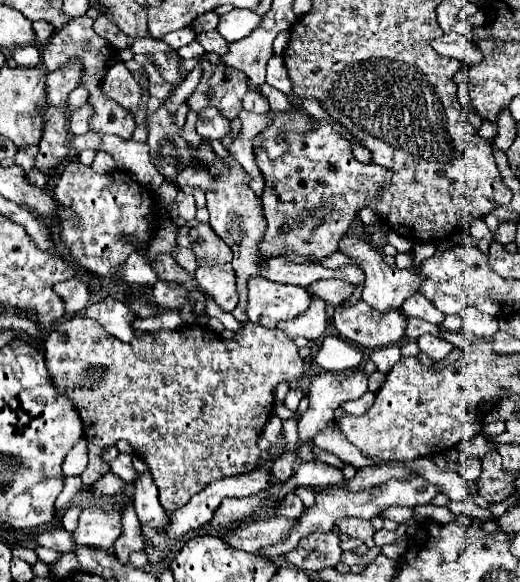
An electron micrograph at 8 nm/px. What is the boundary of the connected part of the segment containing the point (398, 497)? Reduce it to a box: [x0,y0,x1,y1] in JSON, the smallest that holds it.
[260,475,440,559]

